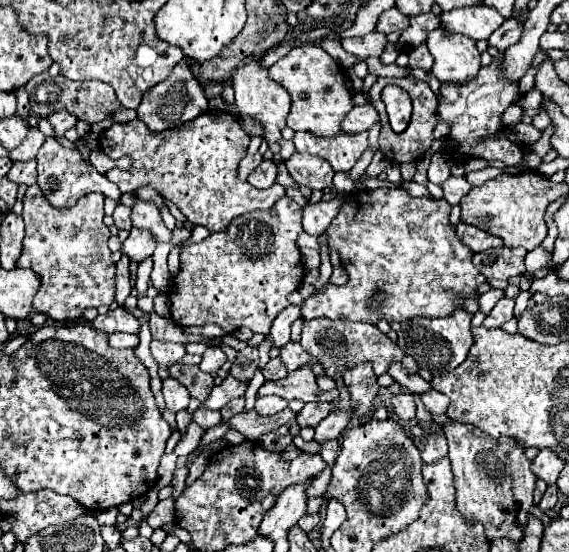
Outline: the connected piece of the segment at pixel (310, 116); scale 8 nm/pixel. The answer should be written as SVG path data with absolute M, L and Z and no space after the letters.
M318 45L292 47L288 55L278 59L270 69L270 79L280 83L292 97L292 109L288 113L288 127L294 131L306 131L316 137L336 137L342 133L342 119L350 109L352 91L346 85L346 71Z

